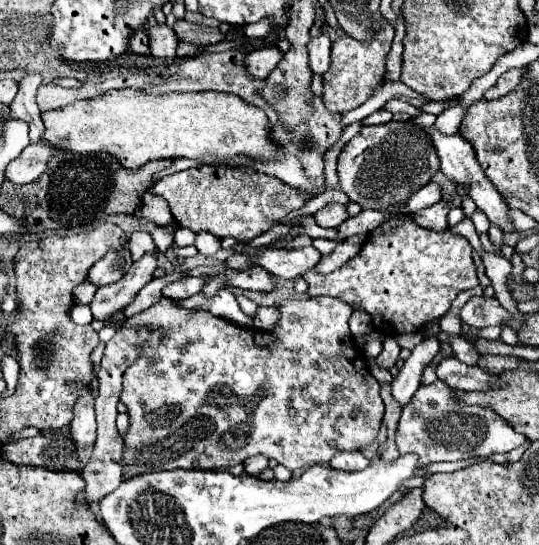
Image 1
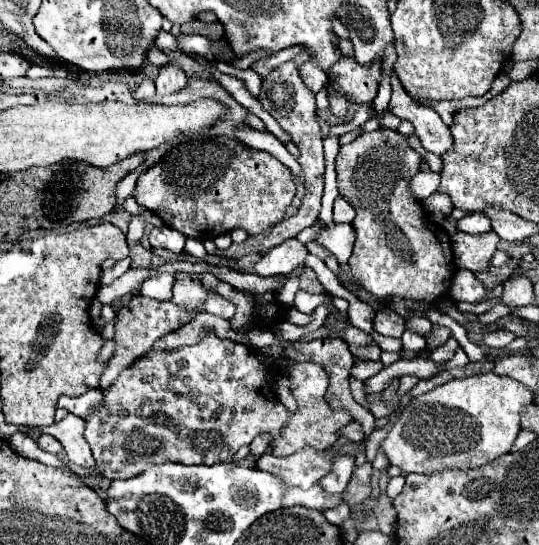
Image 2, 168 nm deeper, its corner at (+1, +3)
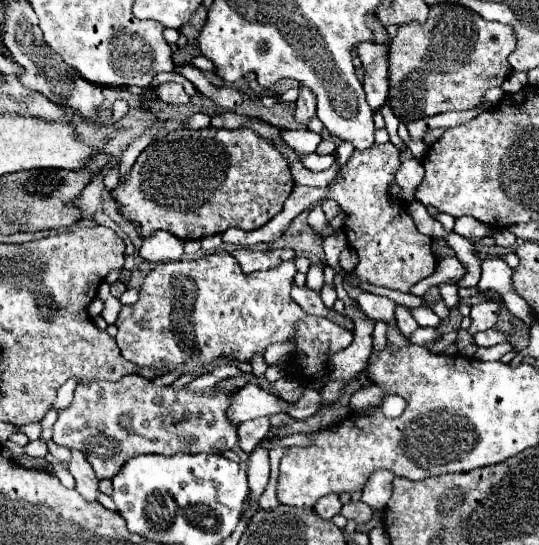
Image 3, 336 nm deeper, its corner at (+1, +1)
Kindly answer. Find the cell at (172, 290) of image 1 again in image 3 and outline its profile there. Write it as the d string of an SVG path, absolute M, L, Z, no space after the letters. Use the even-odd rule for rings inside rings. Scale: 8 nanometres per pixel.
M226 252L208 254L202 260L176 260L158 264L145 278L139 300L121 308L116 320L116 344L122 356L136 366L168 368L168 372L172 372L180 368L180 364L186 364L184 372L196 372L202 368L202 364L210 364L218 356L234 356L240 362L250 362L254 354L264 354L270 344L294 338L298 344L298 354L292 362L300 366L290 366L288 374L294 378L310 380L314 374L324 370L324 356L332 356L338 350L350 346L352 332L330 322L328 318L308 316L290 296L294 274L294 262L278 264L266 272L244 274L238 262Z

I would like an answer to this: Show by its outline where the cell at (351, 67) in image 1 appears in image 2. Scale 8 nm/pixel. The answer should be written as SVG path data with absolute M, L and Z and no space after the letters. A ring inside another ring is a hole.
M342 56L332 66L332 84L348 96L350 102L370 104L376 98L380 82L380 66L360 66L354 58Z

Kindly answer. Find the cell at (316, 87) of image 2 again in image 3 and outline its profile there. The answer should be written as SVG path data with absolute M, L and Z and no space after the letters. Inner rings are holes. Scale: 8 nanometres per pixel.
M300 86L300 96L296 100L296 110L294 110L296 122L304 122L306 124L314 114L316 114L316 98L312 96L310 88Z

